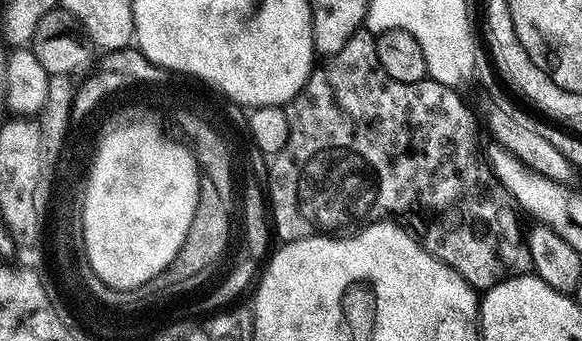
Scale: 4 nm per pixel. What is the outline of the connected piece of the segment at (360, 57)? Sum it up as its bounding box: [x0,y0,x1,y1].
[279,31,530,291]

